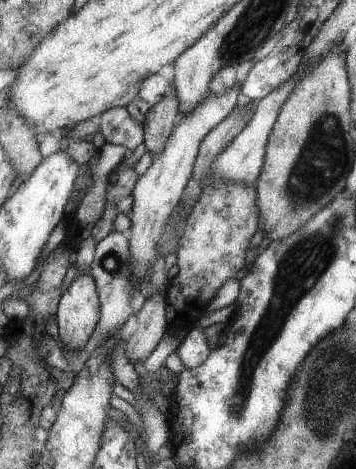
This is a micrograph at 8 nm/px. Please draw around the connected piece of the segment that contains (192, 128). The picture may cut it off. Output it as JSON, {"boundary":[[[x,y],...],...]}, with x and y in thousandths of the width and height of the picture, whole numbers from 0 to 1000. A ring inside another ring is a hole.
{"boundary":[[[663,171],[663,179],[646,192],[629,192],[612,205],[587,196],[579,211],[567,213],[542,237],[528,243],[508,239],[489,264],[486,281],[478,281],[478,292],[466,299],[463,316],[427,333],[421,354],[376,392],[368,407],[374,435],[362,461],[371,482],[360,493],[365,531],[374,537],[376,593],[382,593],[376,614],[390,614],[410,576],[424,569],[427,554],[441,544],[441,518],[452,512],[455,486],[463,486],[466,469],[486,458],[489,443],[506,431],[508,412],[520,407],[522,392],[542,375],[545,341],[553,337],[565,303],[669,226],[666,209],[674,192],[677,177]]]}

